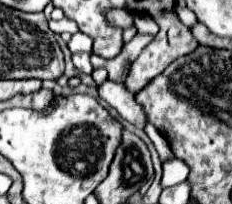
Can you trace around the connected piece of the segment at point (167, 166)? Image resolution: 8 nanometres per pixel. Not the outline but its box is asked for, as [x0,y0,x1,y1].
[162,159,188,187]

